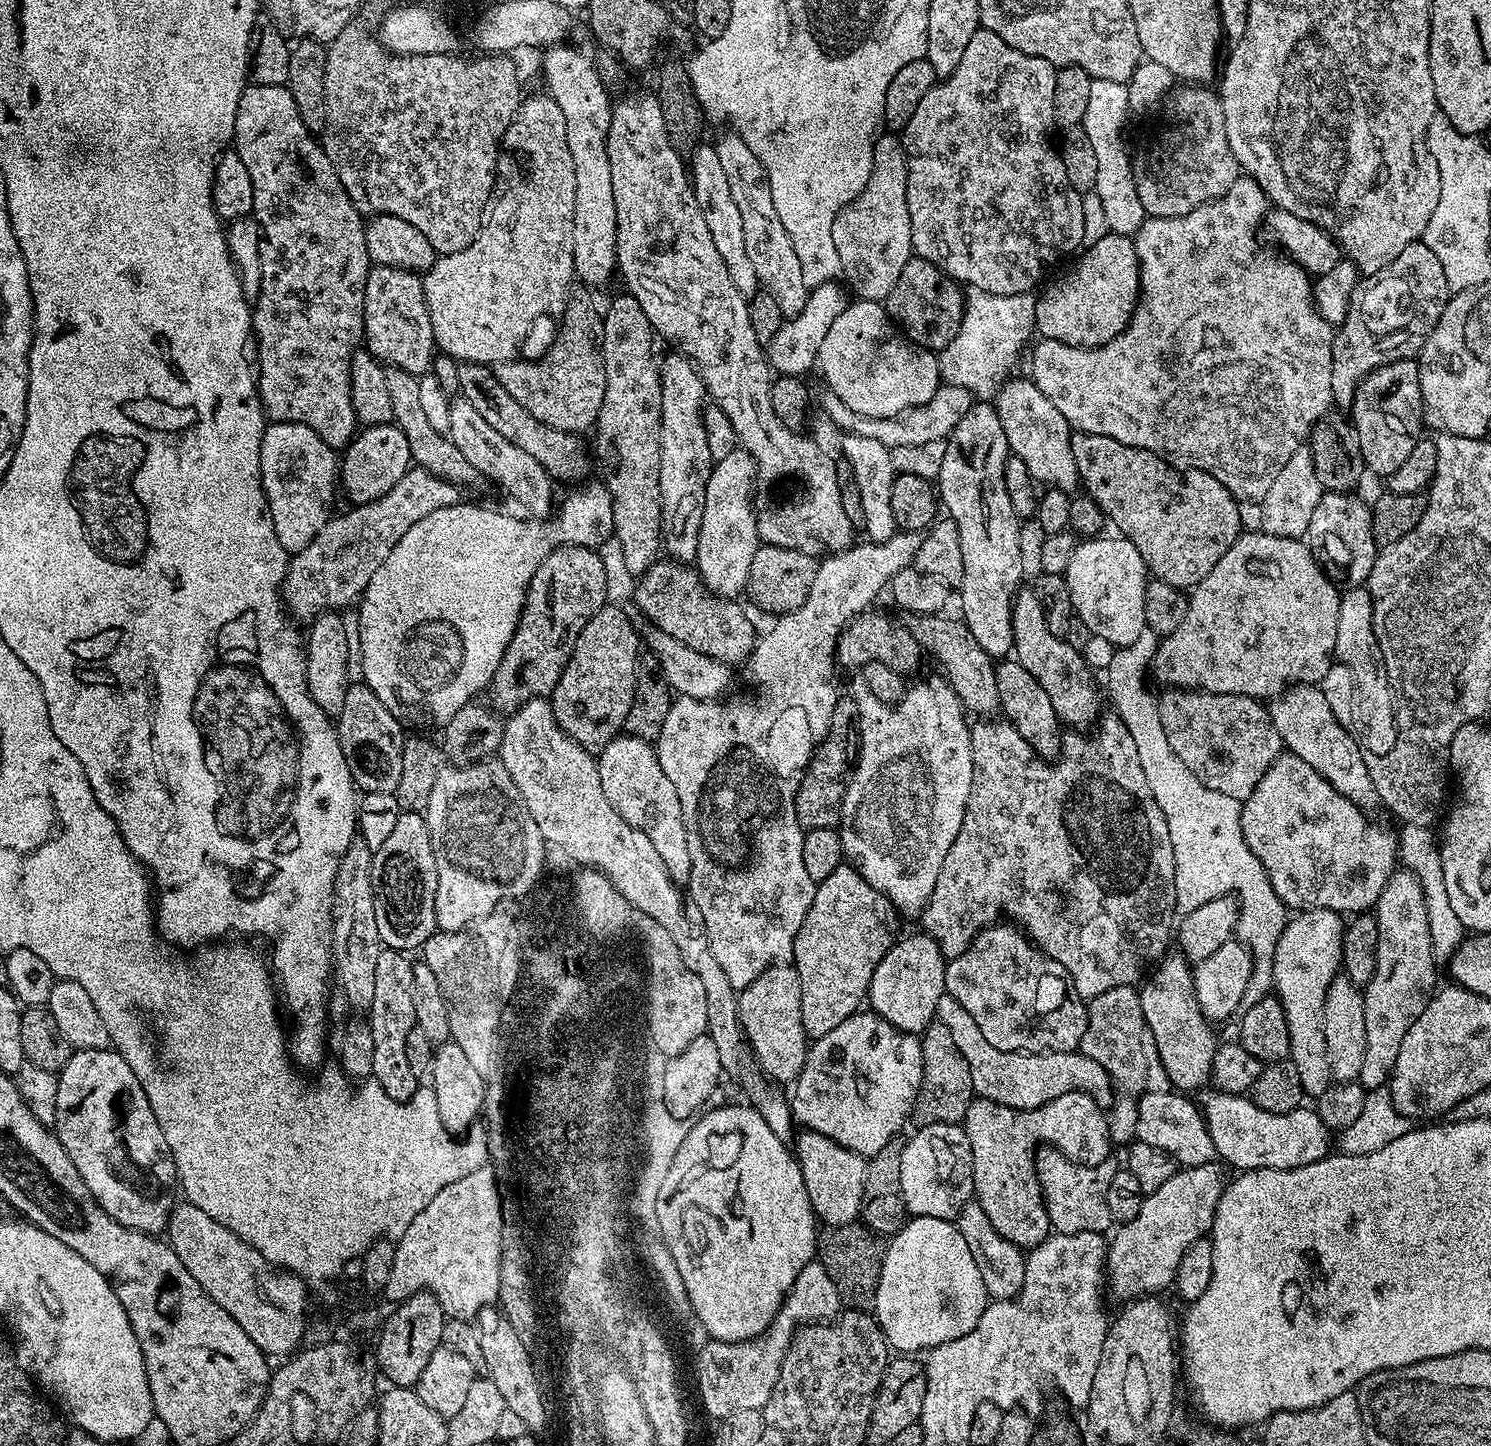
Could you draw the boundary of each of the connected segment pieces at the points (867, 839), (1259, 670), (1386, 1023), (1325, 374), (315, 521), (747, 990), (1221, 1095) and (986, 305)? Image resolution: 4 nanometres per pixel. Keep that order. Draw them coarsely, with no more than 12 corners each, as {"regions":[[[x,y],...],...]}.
{"regions":[[[863,682],[840,801],[852,867],[923,913],[962,830],[972,729],[951,683]],[[1241,531],[1151,679],[1261,702],[1334,665],[1303,539]],[[1396,870],[1375,904],[1363,989],[1366,1090],[1391,1081],[1434,995],[1426,898]],[[1252,177],[1134,235],[1140,301],[1039,341],[1073,429],[1263,501],[1333,407]],[[272,422],[260,485],[290,554],[333,515],[338,456],[310,426]],[[795,967],[740,990],[740,1028],[759,1071],[795,1081],[810,1047]],[[1212,1090],[1202,1115],[1236,1170],[1323,1160],[1330,1129],[1308,1106],[1270,1114]],[[1032,292],[967,293],[940,378],[988,402],[1036,327]]]}

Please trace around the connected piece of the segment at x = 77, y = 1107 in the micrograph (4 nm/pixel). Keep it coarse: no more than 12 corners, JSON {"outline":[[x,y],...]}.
{"outline":[[73,1051],[54,1131],[98,1206],[163,1233],[176,1163],[119,1052]]}

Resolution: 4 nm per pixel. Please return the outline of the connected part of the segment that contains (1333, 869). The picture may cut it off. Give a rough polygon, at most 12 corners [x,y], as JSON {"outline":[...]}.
{"outline":[[1289,752],[1241,803],[1244,841],[1292,912],[1330,909],[1370,825]]}

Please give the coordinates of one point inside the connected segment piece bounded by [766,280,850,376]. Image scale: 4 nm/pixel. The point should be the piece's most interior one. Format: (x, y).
(795, 348)

